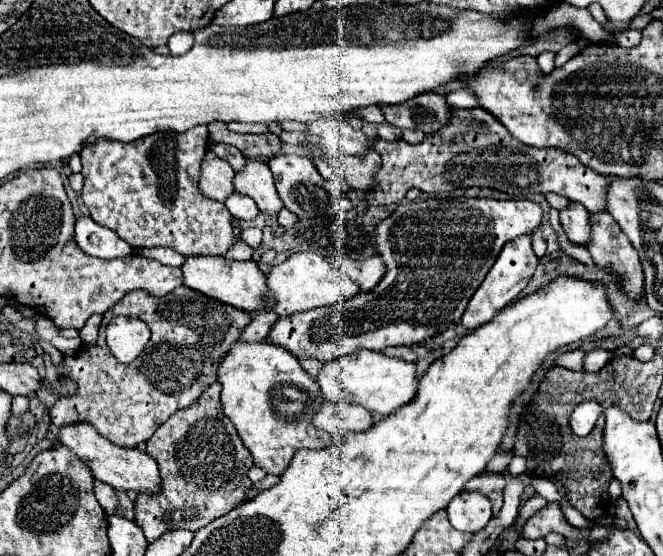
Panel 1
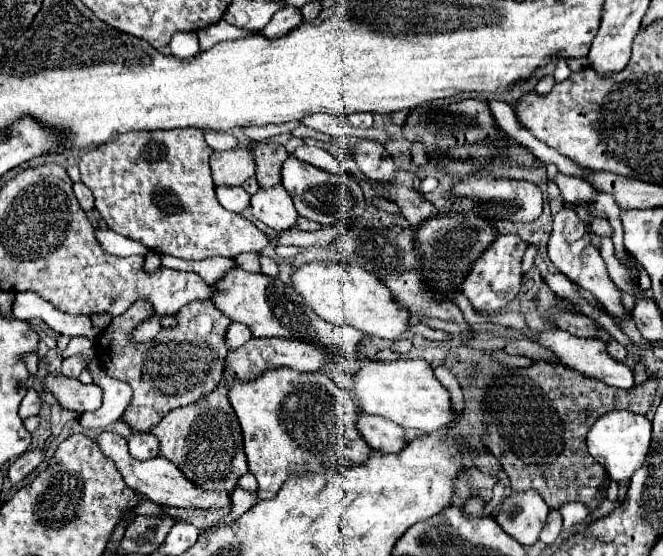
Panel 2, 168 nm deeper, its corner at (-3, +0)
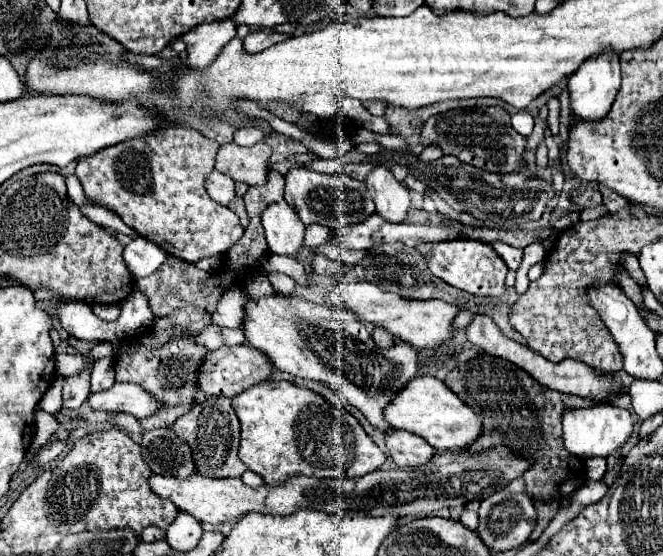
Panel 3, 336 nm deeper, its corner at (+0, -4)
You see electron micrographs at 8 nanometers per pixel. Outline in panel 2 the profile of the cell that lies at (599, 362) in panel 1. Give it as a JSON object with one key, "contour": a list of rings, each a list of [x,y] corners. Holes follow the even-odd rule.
{"contour":[[[554,330],[554,332],[542,332],[536,336],[540,340],[540,344],[544,344],[544,348],[552,350],[556,354],[556,358],[566,366],[576,370],[578,374],[592,378],[596,382],[604,382],[608,386],[618,386],[618,388],[632,388],[634,384],[634,376],[632,370],[620,362],[616,362],[608,352],[606,352],[606,342],[600,338],[578,338],[568,334],[566,330]]]}

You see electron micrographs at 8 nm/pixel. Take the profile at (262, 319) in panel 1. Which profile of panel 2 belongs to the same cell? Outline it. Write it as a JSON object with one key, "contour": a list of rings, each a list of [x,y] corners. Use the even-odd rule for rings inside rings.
{"contour":[[[232,322],[228,332],[226,332],[226,344],[228,344],[228,348],[238,348],[238,346],[246,344],[250,338],[252,338],[252,332],[250,332],[250,328],[246,328],[246,324]]]}

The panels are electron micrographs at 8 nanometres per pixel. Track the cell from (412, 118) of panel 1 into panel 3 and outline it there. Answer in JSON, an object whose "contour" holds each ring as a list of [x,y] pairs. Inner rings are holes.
{"contour":[[[501,106],[489,108],[457,108],[445,114],[437,114],[423,124],[421,140],[425,144],[437,144],[445,154],[457,156],[461,162],[483,168],[495,174],[521,172],[527,166],[525,146],[527,140],[511,126],[511,116]]]}

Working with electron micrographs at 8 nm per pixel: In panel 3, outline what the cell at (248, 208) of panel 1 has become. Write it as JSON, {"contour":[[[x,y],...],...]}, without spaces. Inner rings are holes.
{"contour":[[[213,170],[213,172],[205,178],[205,190],[209,192],[209,196],[211,196],[215,202],[219,202],[219,204],[223,204],[223,206],[229,206],[231,200],[235,198],[233,180],[231,180],[227,174],[219,172],[219,170]]]}

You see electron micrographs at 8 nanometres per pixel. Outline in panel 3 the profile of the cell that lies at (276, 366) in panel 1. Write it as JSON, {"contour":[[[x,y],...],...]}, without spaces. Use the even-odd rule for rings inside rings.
{"contour":[[[261,382],[233,398],[235,414],[241,422],[241,462],[263,476],[267,484],[279,484],[293,474],[305,474],[315,478],[355,478],[379,470],[387,460],[387,454],[365,434],[361,424],[345,410],[339,410],[325,402],[319,394],[299,388],[291,382]]]}

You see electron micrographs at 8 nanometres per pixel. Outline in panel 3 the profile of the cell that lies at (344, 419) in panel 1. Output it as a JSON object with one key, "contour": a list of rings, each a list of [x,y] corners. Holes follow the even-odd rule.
{"contour":[[[405,430],[387,432],[385,442],[387,442],[387,448],[391,450],[389,456],[395,460],[395,464],[403,468],[421,468],[435,454],[435,450],[427,444],[427,440]]]}

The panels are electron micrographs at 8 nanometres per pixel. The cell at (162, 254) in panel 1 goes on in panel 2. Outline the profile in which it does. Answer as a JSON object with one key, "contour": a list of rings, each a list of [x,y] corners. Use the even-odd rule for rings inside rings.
{"contour":[[[160,256],[162,266],[168,266],[172,270],[190,270],[200,274],[208,284],[214,284],[220,280],[230,268],[234,268],[234,258],[206,258],[206,260],[180,260],[176,256]]]}

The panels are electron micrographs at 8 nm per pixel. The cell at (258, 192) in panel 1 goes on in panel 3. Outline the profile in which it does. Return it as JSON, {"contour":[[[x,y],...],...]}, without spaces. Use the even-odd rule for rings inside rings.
{"contour":[[[287,202],[271,204],[263,214],[261,222],[265,228],[265,240],[271,254],[297,258],[303,248],[305,226],[295,216],[295,210]]]}

